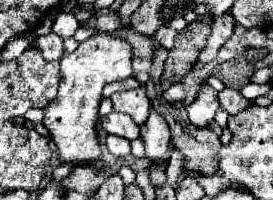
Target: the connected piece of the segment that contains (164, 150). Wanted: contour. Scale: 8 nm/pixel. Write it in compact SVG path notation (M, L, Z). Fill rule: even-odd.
M150 108L148 120L140 126L140 138L146 148L146 158L152 162L168 160L168 144L170 144L170 128L166 120Z

